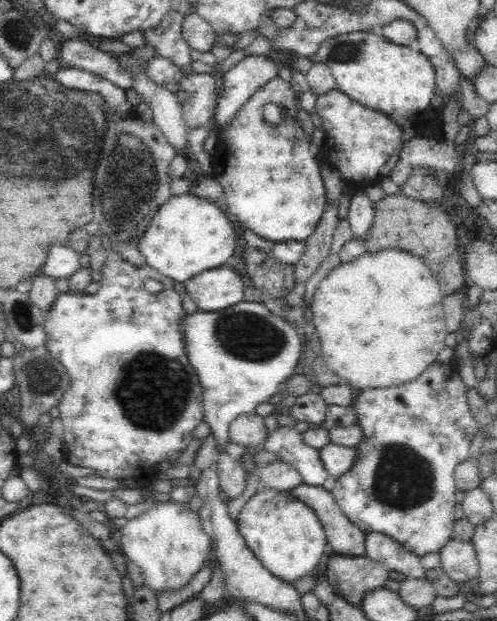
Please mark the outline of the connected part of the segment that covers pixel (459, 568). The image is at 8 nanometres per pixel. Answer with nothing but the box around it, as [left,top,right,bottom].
[439,537,479,585]

